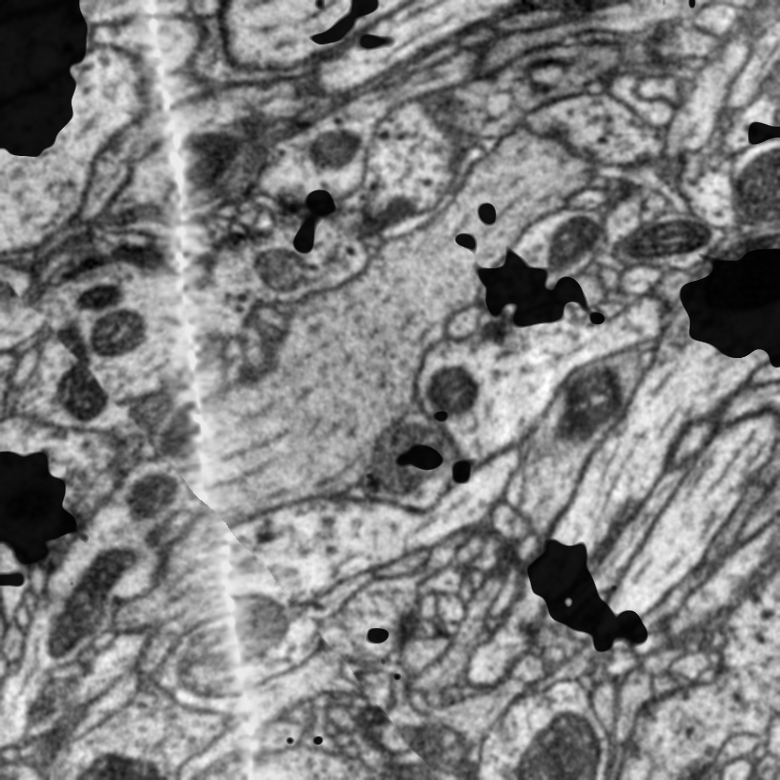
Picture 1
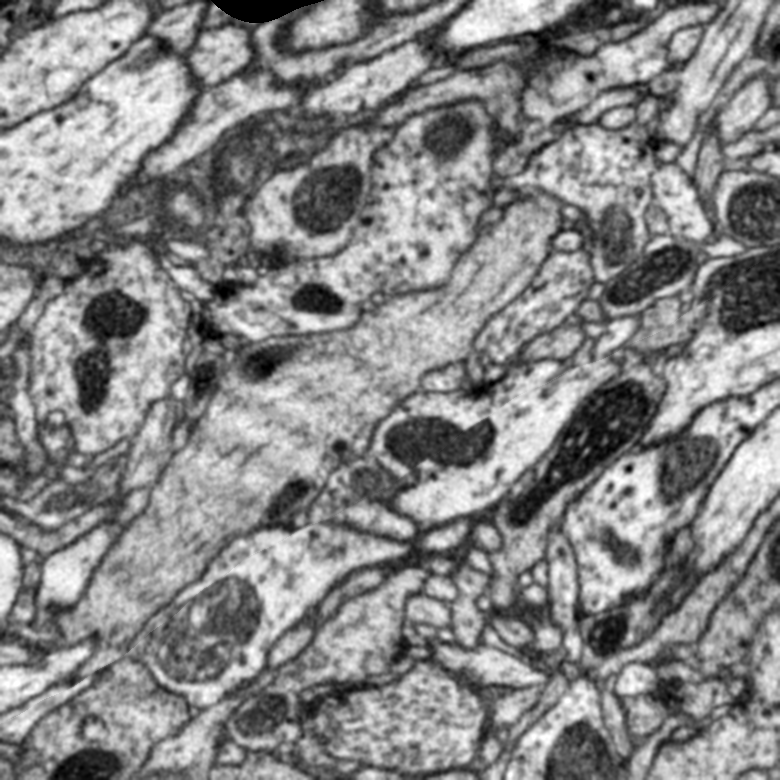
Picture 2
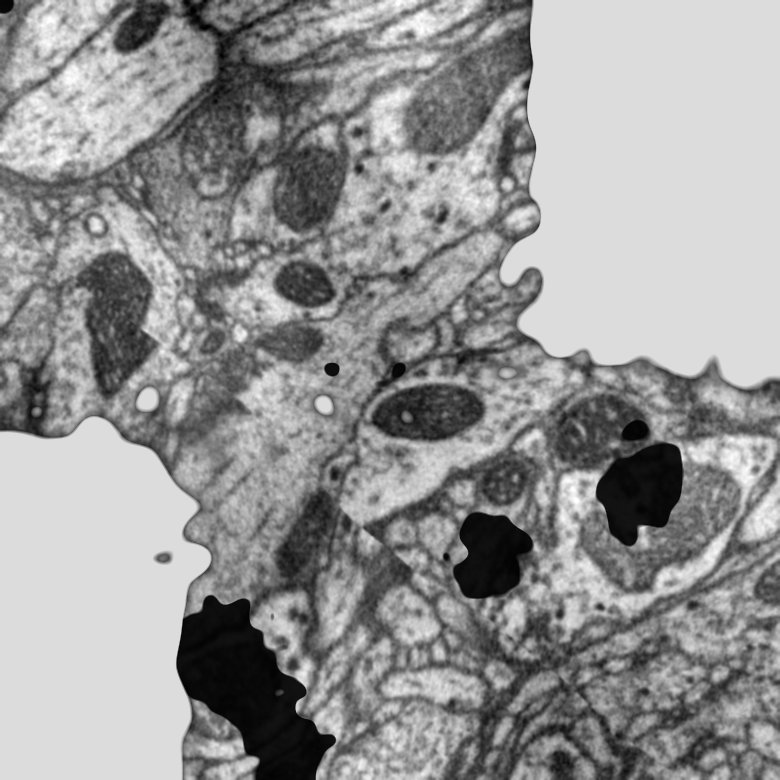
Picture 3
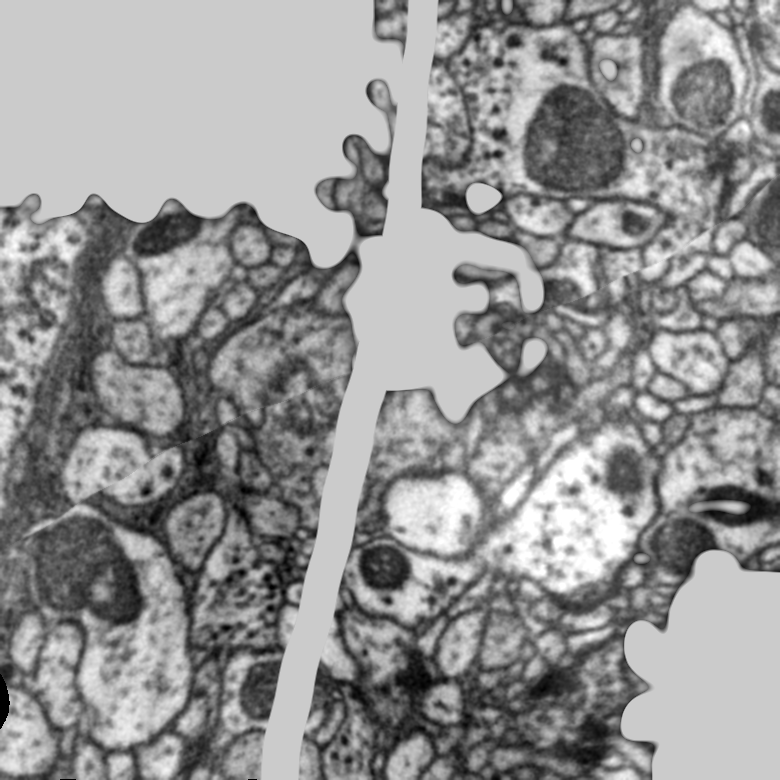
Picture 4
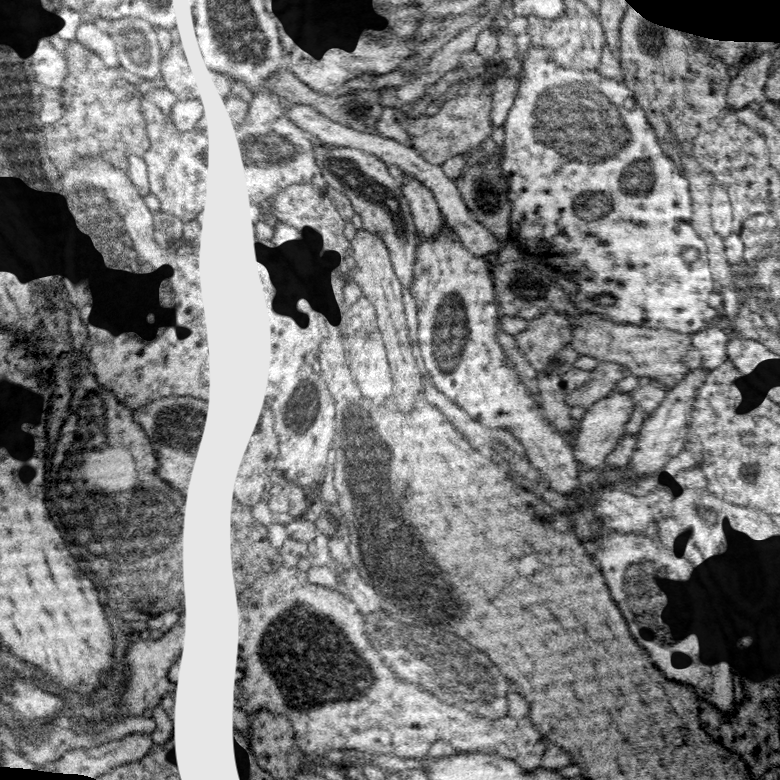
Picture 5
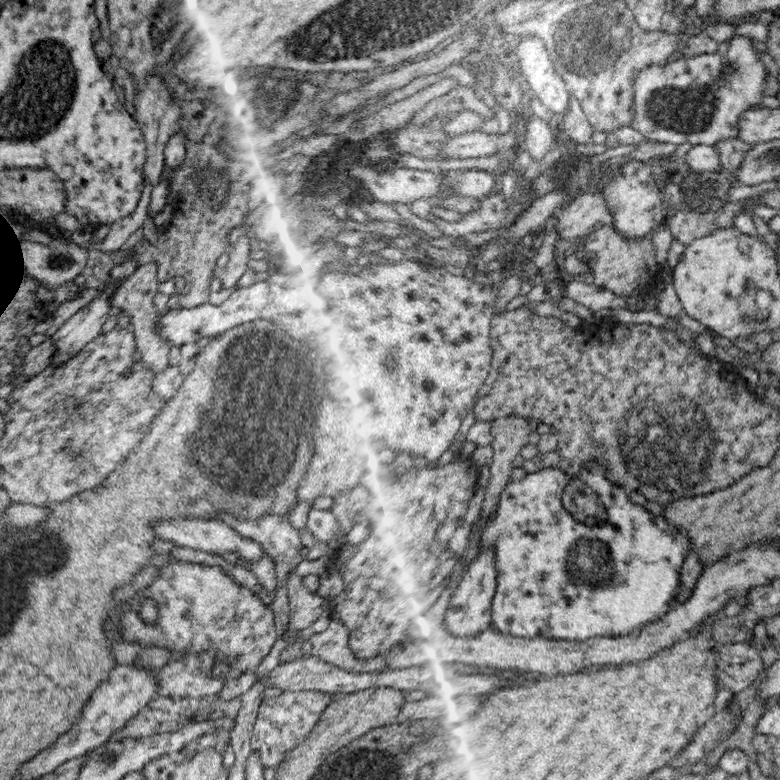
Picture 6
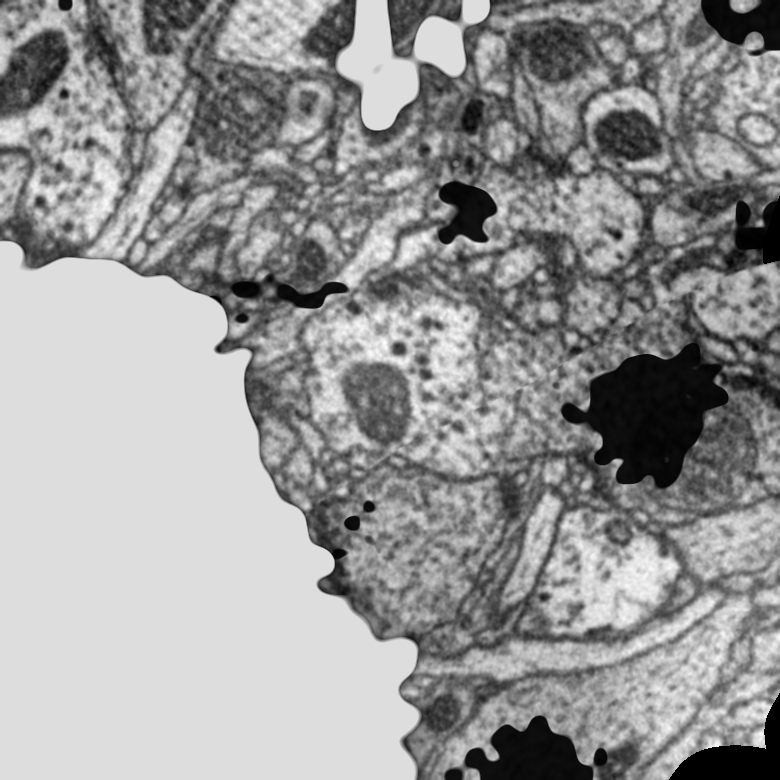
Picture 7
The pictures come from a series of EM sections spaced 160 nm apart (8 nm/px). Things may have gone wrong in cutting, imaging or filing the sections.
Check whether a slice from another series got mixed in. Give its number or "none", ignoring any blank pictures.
4

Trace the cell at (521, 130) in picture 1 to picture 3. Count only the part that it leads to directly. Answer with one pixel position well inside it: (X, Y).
(254, 488)

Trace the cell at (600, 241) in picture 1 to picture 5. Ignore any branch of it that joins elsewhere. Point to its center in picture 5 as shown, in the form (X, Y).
(306, 207)

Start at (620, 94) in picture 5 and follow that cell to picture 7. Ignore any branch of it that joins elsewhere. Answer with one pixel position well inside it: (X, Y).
(595, 590)

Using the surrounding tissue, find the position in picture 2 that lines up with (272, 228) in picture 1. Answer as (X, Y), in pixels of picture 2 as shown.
(258, 274)

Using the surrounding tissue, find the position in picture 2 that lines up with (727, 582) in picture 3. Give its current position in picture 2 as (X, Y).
(725, 561)

